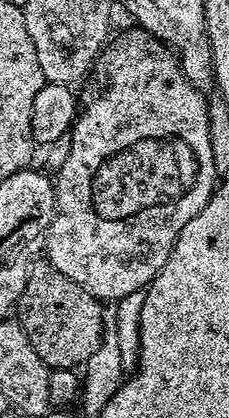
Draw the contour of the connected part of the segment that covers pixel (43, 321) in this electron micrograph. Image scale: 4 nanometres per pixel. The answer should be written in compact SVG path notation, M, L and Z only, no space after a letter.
M38 261L31 267L24 293L18 299L16 318L28 341L32 341L32 349L40 353L47 367L78 369L100 349L104 340L102 307L97 297L60 273L49 261Z

